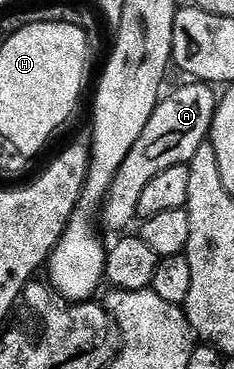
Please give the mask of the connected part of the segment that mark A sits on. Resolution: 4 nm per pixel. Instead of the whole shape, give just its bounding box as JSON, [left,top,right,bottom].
[101,80,217,230]

